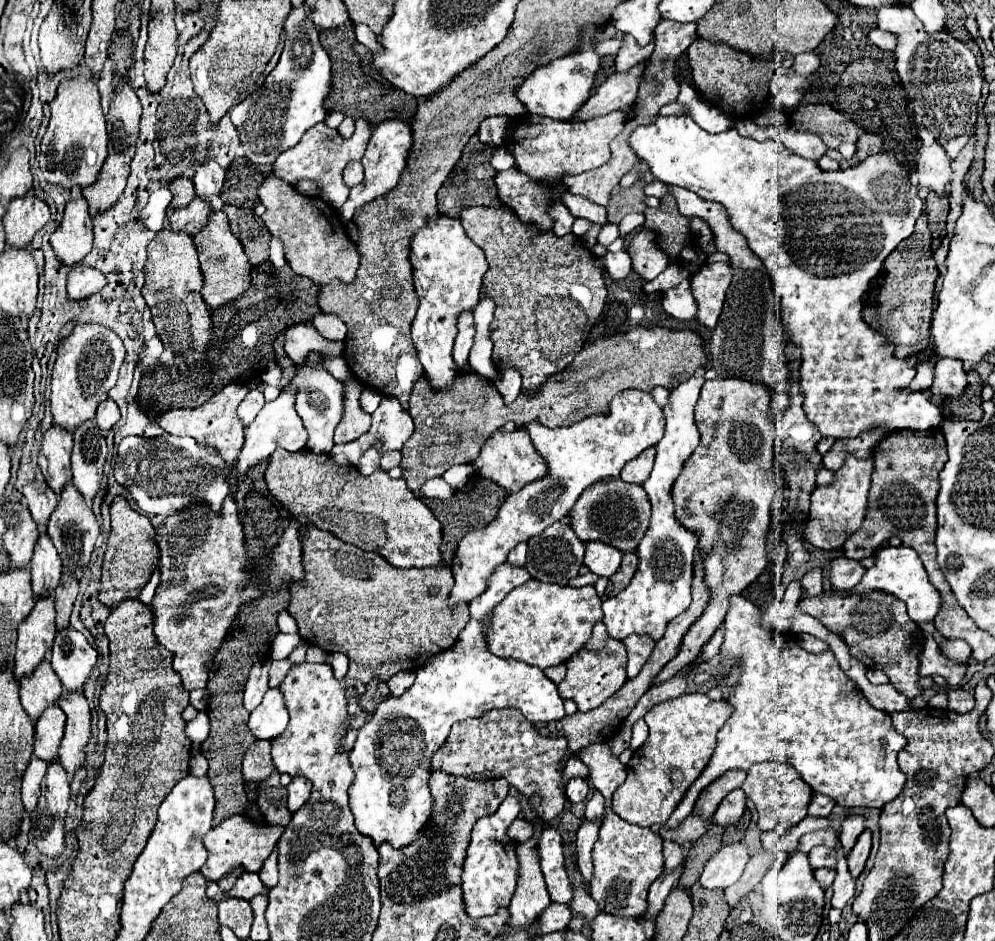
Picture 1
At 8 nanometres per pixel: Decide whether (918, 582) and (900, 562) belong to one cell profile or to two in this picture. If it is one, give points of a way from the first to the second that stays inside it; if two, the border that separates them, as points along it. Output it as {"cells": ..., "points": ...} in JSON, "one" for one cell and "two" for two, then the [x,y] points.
{"cells":"one","points":[[905,576]]}

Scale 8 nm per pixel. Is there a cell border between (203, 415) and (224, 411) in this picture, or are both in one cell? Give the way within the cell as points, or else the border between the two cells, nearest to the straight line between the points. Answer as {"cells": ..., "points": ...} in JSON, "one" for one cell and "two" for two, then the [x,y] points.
{"cells":"one","points":[[213,410]]}

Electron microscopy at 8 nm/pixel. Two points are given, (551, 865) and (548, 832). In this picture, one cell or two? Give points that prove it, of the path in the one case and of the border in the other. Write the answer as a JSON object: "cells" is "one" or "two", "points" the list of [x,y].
{"cells":"one","points":[[546,854]]}

